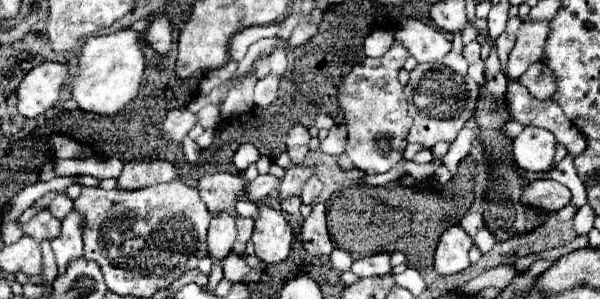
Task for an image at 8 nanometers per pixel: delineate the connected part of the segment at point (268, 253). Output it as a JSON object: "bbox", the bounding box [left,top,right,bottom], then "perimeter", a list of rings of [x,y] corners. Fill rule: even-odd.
{"bbox":[254,205,294,265],"perimeter":[[[260,205],[260,217],[254,227],[254,249],[256,257],[268,265],[284,261],[294,245],[294,231],[284,215],[268,205]]]}

